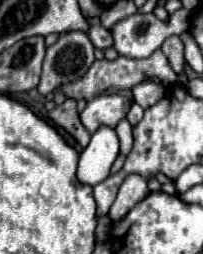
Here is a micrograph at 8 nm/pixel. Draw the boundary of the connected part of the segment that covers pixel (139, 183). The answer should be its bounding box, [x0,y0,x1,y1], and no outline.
[109,174,149,222]

